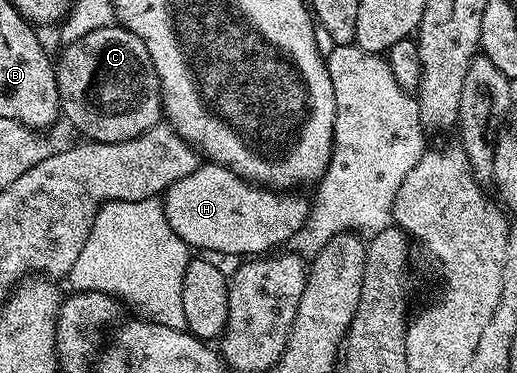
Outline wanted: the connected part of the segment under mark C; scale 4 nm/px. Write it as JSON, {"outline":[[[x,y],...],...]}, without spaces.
{"outline":[[[119,25],[94,29],[94,33],[86,33],[86,37],[63,49],[60,60],[57,58],[54,63],[60,109],[63,118],[85,140],[93,143],[130,141],[161,122],[164,102],[160,96],[160,78],[150,51],[134,32]]]}

